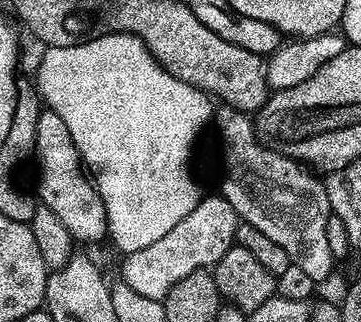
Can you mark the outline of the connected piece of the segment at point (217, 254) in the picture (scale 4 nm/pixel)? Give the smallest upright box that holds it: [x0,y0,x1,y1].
[121,193,239,300]

